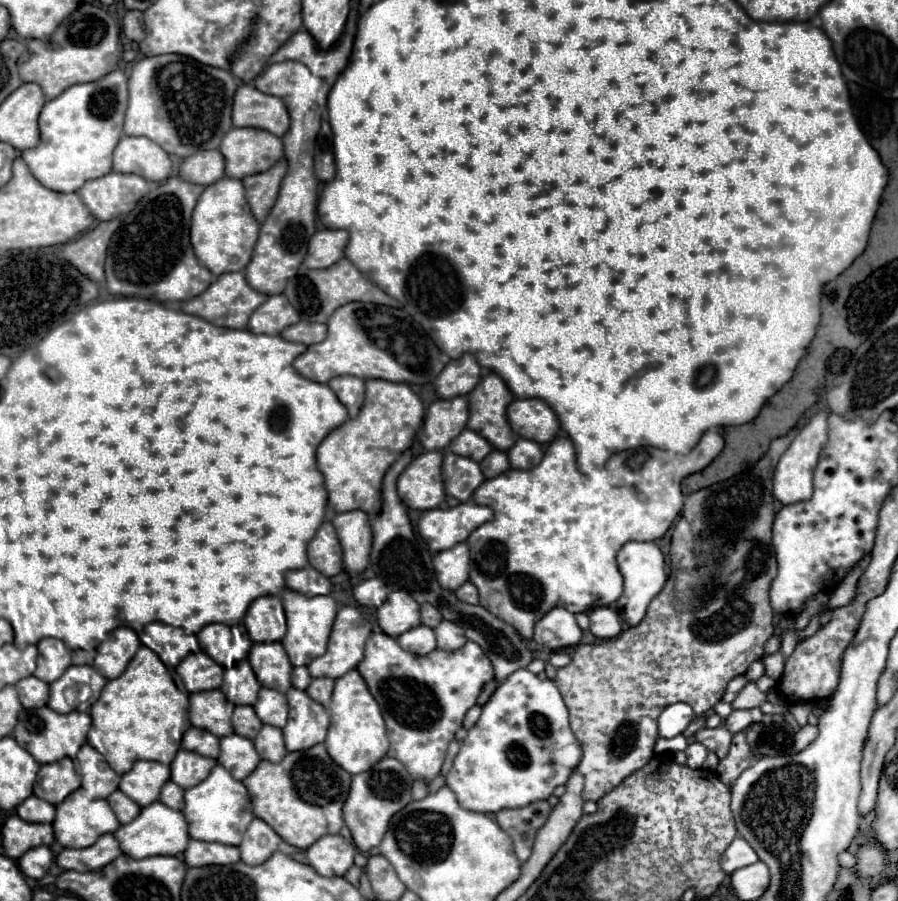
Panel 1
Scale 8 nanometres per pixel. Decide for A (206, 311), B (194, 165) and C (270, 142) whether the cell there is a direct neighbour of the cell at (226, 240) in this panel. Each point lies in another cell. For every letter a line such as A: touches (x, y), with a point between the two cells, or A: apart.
A: touches (229, 272)
B: touches (215, 181)
C: touches (234, 178)

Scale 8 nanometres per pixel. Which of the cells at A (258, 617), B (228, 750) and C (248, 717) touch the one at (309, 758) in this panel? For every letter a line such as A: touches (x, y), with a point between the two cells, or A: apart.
A: apart
B: touches (252, 771)
C: apart

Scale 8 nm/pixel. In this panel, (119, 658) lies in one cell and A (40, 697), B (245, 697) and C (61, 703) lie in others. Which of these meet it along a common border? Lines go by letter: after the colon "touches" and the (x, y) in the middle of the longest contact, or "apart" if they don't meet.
A: apart
B: apart
C: touches (99, 672)

